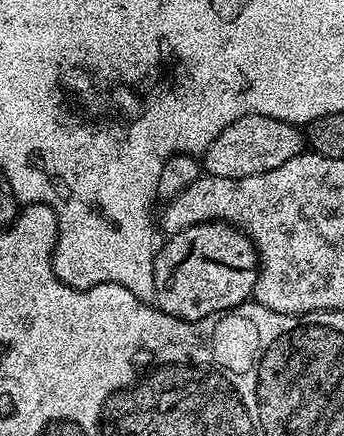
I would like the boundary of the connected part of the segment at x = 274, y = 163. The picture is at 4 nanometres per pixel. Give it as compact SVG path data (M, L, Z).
M249 113L236 123L224 127L216 139L206 148L205 153L201 154L200 164L207 177L219 177L220 179L244 179L248 175L260 175L264 171L272 171L276 167L281 167L283 163L288 163L288 159L298 156L304 149L304 133L299 126L290 125L287 121L272 119L264 115Z

